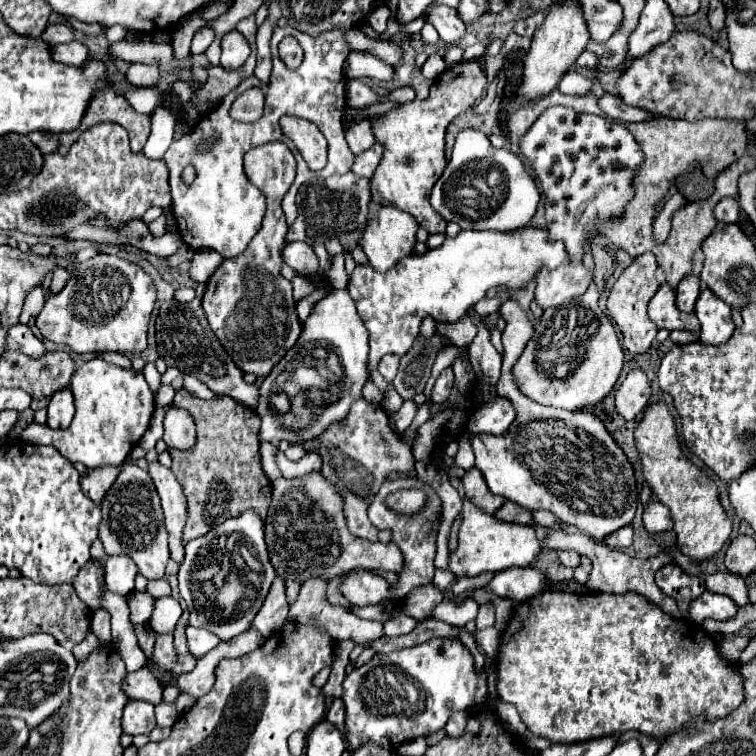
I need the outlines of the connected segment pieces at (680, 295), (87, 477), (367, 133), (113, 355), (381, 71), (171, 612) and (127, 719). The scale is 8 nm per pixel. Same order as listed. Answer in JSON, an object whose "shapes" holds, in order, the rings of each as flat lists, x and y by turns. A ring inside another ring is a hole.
{"shapes":[[[695,273,687,275,683,279,683,283,677,285,677,307,681,311,693,311,695,301,699,297,699,291,701,291,701,287,699,287,699,275,695,275]],[[115,465,89,469,87,473,81,475,81,489,83,489,83,493,87,497,95,499,95,503,101,503,103,495,111,487,111,483,117,479,119,471,121,471,121,467,115,467]],[[363,119,363,121,355,123,355,125,351,125,347,129,345,137,347,137,349,149,353,151,353,155,359,155,361,151,365,151,367,147,373,147,373,143,375,143,375,135,373,135,369,119]],[[101,352,99,355,107,362,115,363,124,369,132,369,130,358,127,355,117,352]],[[351,51,345,61,345,75,349,79,369,77,369,79,379,79,379,81,391,81,395,77,395,67,389,63,383,63,371,53]],[[161,597,155,599,153,613,149,617,149,625,167,625,167,623,177,623,181,617,181,605,173,597]],[[129,701,123,711,123,733,127,735,139,735,139,733,151,733,155,729,155,705,147,701]]]}

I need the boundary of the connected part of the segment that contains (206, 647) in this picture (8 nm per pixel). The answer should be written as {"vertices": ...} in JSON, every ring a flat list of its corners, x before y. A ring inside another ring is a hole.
{"vertices":[[187,627,185,629,187,633,187,647,189,647,189,653,199,659,203,657,207,651,211,651,215,645,219,645,219,637,217,635,211,635,211,631,207,629,197,629,197,627]]}

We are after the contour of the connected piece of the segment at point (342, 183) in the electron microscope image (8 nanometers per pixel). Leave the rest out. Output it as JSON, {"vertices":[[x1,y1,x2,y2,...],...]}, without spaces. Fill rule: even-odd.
{"vertices":[[355,173,345,175,331,175,327,179,315,177,303,183,297,195,297,219,287,231,287,243,303,241,307,245,325,243,327,239,341,237,343,233,363,229,367,223,367,207,369,207,371,191,369,179,359,177]]}

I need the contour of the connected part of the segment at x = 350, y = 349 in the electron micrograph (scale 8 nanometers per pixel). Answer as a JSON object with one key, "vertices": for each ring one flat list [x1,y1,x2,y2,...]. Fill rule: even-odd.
{"vertices":[[331,289,321,301,317,301,313,305,313,311,311,315,305,319,303,323,303,331,301,331,301,337,297,339,295,347,287,351,285,359,279,361,273,371,271,371,271,391,273,391,273,383,275,379,279,377,279,373,283,369,287,369,289,363,293,363,295,355,299,355,301,351,311,351,311,341,321,341,321,345,327,345,331,347,337,357,339,357,339,365,343,369,343,379,339,381,341,385,341,391,339,391,339,401,333,403,333,405,327,405,323,409,321,415,313,415,309,425,301,431,289,431,289,429,283,429,275,419,273,419,273,407,271,407,271,399,263,399,263,383,261,383,261,399,259,399,259,407,257,407,257,415,261,417,261,431,259,431,259,439,261,441,289,441,289,443,303,443,303,441,311,441,315,439,319,433,325,431,325,427,329,427,329,423,333,421,339,421,347,415,347,409,351,407,351,403,355,399,361,397,361,389,365,385,365,381,369,381,369,375,367,375,367,353,369,353,369,331,367,327,363,325,359,313,357,313,357,307,351,299,351,295,345,291,345,289]]}

